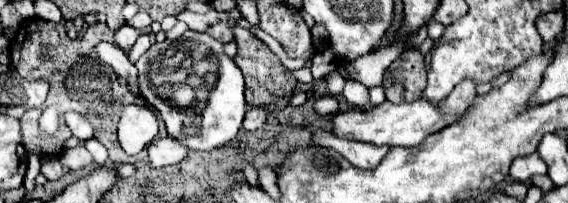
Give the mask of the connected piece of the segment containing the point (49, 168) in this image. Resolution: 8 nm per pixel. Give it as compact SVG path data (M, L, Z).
M51 156L51 158L43 158L41 160L41 174L47 178L47 180L57 180L63 176L63 166L59 162L59 158Z

